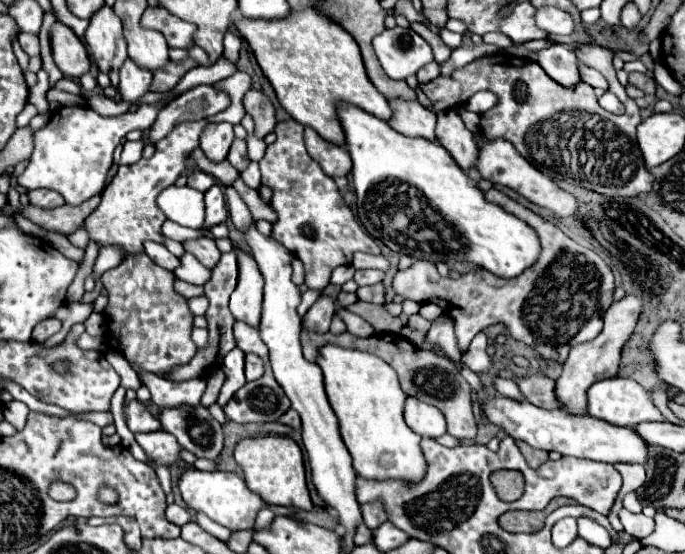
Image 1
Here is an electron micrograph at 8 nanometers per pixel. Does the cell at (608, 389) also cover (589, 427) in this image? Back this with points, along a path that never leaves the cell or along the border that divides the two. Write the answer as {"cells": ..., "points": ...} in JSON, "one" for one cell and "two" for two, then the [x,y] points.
{"cells":"two","points":[[587,414],[590,414],[592,417],[598,419],[606,420],[608,423],[614,425],[632,428]]}

